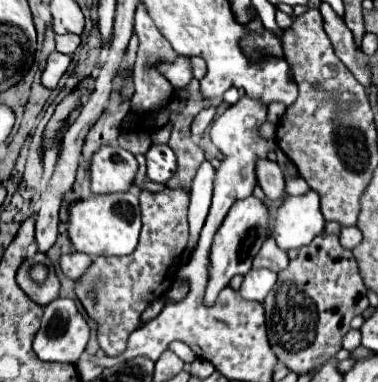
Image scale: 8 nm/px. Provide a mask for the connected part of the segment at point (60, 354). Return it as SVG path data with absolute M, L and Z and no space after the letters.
M55 299L43 307L41 329L35 335L33 351L41 361L55 361L55 363L77 363L85 345L89 341L89 325L83 315L77 311L77 305L71 299Z

